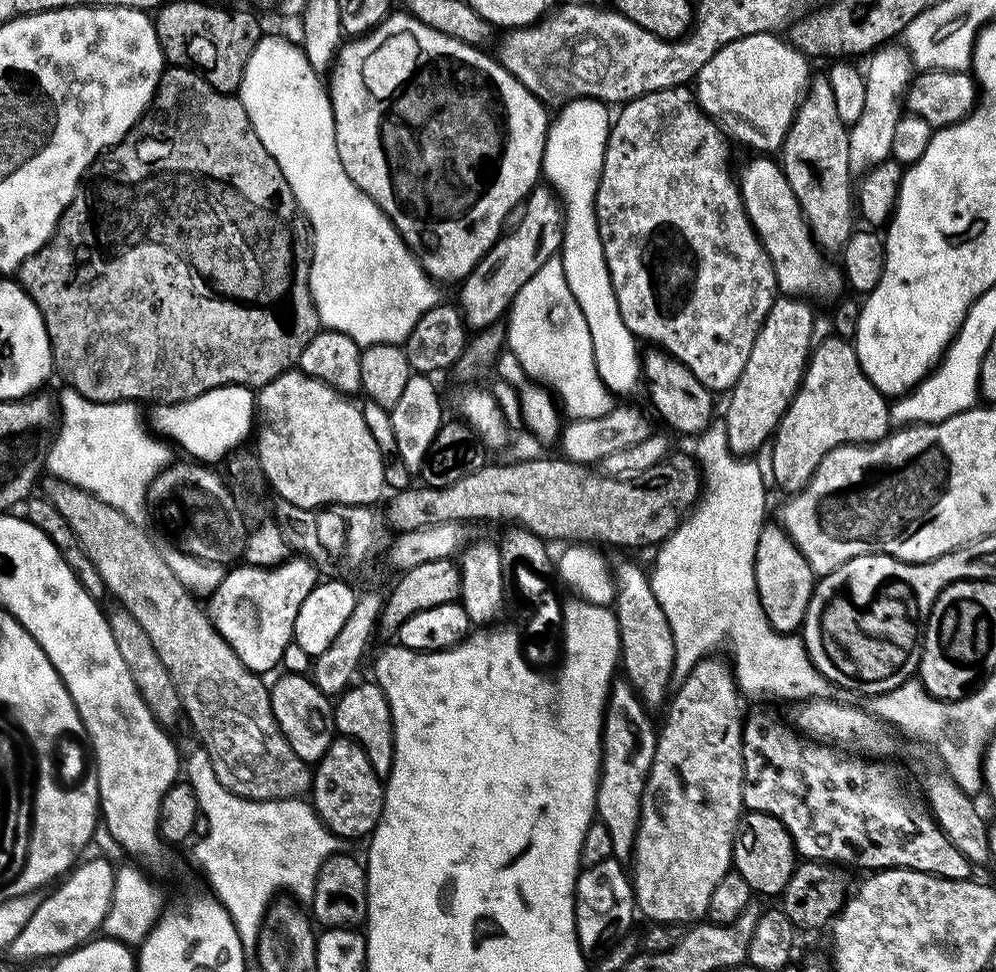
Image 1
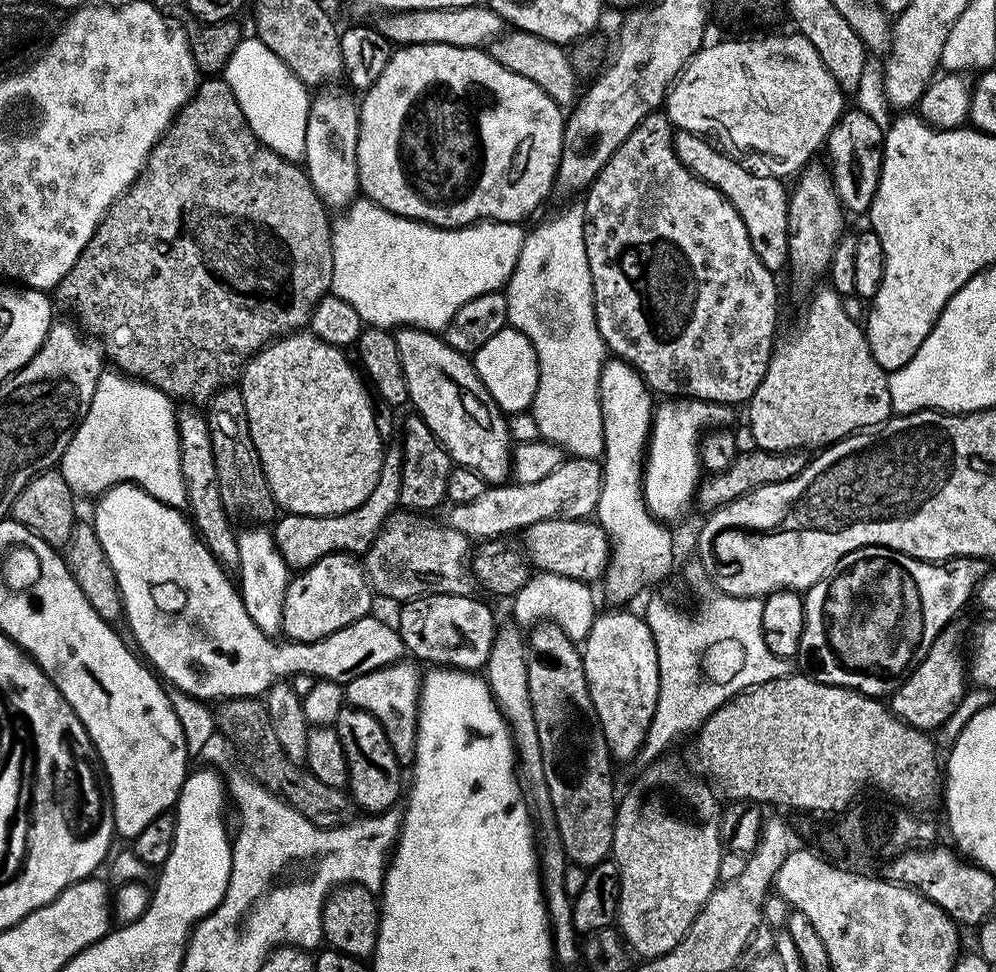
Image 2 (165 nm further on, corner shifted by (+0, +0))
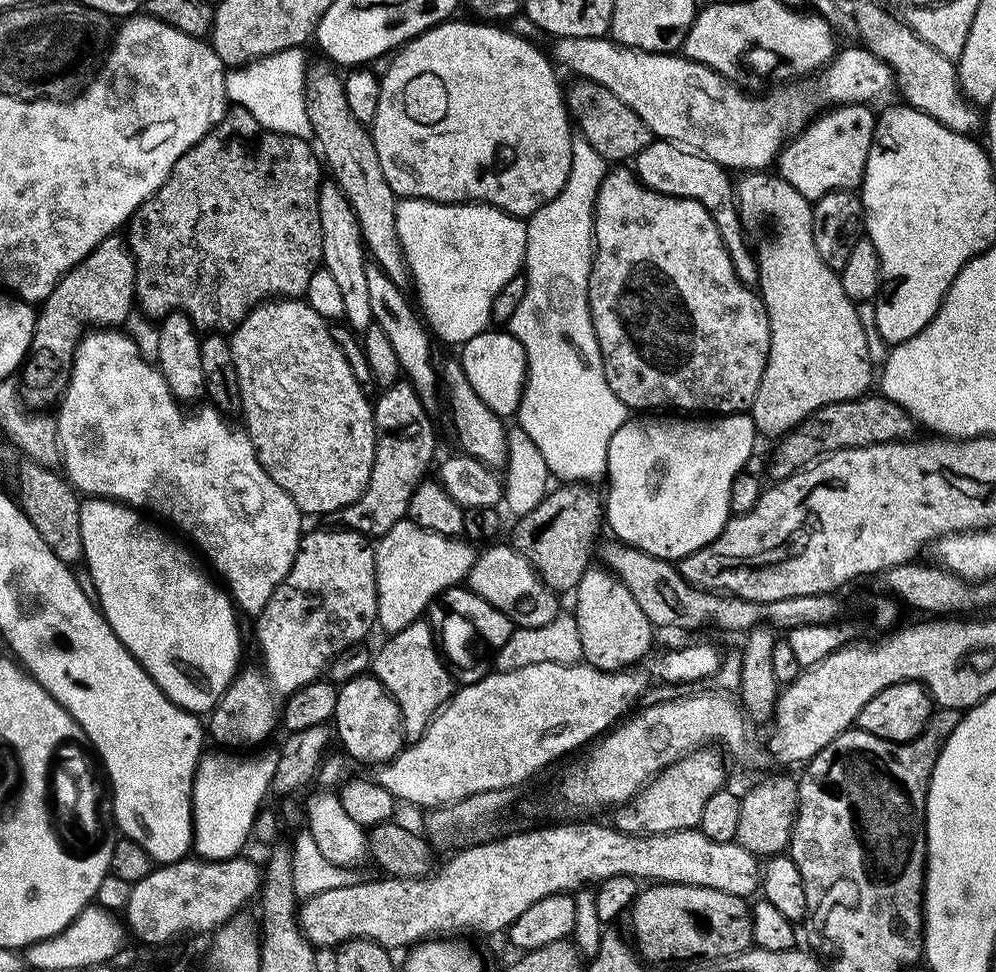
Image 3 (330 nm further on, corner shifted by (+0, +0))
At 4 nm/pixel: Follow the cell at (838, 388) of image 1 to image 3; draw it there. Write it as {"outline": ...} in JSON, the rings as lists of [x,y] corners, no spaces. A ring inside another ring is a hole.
{"outline":[[[761,170],[758,172],[750,172],[739,177],[738,183],[735,185],[736,202],[740,210],[740,220],[744,223],[745,233],[749,237],[754,238],[754,251],[756,253],[756,261],[760,267],[760,283],[758,285],[759,295],[764,302],[764,309],[768,311],[768,321],[770,322],[770,354],[766,362],[766,370],[762,374],[762,382],[758,386],[758,394],[754,394],[754,402],[750,409],[750,415],[756,424],[757,433],[768,436],[783,437],[792,429],[805,420],[812,412],[817,412],[822,406],[833,404],[834,402],[846,402],[847,400],[856,400],[858,397],[865,395],[869,391],[868,388],[874,384],[874,365],[868,347],[866,346],[866,334],[862,330],[862,322],[858,318],[858,310],[856,304],[846,294],[846,290],[842,290],[842,282],[839,275],[832,271],[830,266],[824,264],[822,258],[819,257],[818,250],[815,249],[814,234],[812,233],[812,210],[813,205],[806,199],[802,198],[802,194],[798,194],[798,190],[794,190],[794,186],[790,186],[790,182],[786,182],[778,174],[771,176],[771,171]]]}

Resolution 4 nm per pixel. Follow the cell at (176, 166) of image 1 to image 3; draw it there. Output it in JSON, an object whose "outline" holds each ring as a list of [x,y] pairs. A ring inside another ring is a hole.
{"outline":[[[243,110],[229,111],[222,122],[214,125],[196,145],[186,150],[186,154],[182,154],[182,158],[178,158],[168,181],[132,215],[132,219],[126,225],[128,247],[136,260],[135,303],[141,312],[151,318],[163,318],[172,312],[184,312],[197,329],[228,334],[261,302],[273,298],[303,297],[310,286],[310,278],[322,264],[322,222],[318,214],[318,194],[322,183],[320,168],[322,172],[321,161],[311,143],[297,136],[283,136],[280,132],[270,132]]]}

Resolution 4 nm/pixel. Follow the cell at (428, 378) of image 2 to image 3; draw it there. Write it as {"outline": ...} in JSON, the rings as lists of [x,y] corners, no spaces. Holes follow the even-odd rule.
{"outline":[[[370,264],[366,270],[366,283],[369,287],[370,310],[375,325],[389,335],[393,349],[398,355],[401,373],[408,383],[412,384],[415,392],[425,404],[425,407],[433,407],[433,402],[438,398],[438,372],[431,365],[433,339],[419,318],[415,307],[408,302],[401,285],[393,282],[384,271],[375,264]]]}

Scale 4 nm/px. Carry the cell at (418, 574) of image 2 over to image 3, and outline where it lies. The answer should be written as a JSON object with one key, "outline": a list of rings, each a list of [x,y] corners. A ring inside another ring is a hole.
{"outline":[[[508,542],[496,544],[493,548],[486,549],[480,557],[475,557],[467,574],[466,584],[474,594],[502,610],[502,614],[511,618],[516,628],[546,626],[562,612],[556,601],[559,600],[557,593],[544,584],[534,565]]]}

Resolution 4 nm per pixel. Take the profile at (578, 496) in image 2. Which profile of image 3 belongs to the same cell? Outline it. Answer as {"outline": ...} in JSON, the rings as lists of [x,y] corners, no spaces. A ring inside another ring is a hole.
{"outline":[[[407,518],[390,526],[388,533],[375,541],[374,551],[376,553],[376,619],[379,627],[384,627],[385,633],[388,634],[400,632],[406,626],[417,623],[423,617],[420,615],[423,612],[425,615],[429,611],[433,601],[447,588],[457,587],[472,568],[472,560],[470,555],[468,556],[468,544],[464,538],[431,532]]]}

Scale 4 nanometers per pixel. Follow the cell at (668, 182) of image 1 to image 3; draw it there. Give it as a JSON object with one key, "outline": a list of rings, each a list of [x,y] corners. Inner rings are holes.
{"outline":[[[616,166],[605,174],[596,191],[592,231],[594,255],[588,279],[588,305],[592,311],[594,330],[604,359],[606,382],[610,382],[610,390],[618,394],[618,398],[629,410],[679,410],[684,414],[747,413],[754,402],[754,394],[758,394],[758,386],[762,382],[762,374],[766,370],[770,354],[768,311],[764,309],[763,299],[736,277],[732,259],[722,242],[722,234],[706,206],[696,200],[667,196],[650,190],[645,184],[641,184],[631,167]]]}

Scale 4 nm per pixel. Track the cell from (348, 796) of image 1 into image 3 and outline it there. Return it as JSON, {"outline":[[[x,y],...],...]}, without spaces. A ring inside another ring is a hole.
{"outline":[[[361,674],[343,681],[339,685],[334,732],[340,736],[340,744],[356,760],[364,764],[383,766],[406,747],[404,723],[396,699],[386,690],[382,682],[371,674]]]}

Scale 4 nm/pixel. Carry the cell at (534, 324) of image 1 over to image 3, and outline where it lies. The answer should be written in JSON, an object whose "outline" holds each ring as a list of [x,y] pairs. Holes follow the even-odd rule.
{"outline":[[[582,138],[573,139],[572,161],[570,162],[570,174],[566,178],[566,186],[553,200],[546,202],[537,212],[533,212],[531,216],[527,217],[528,237],[526,238],[526,250],[522,269],[522,275],[525,278],[525,293],[518,302],[517,309],[514,310],[513,316],[510,317],[506,323],[507,331],[525,348],[525,358],[527,360],[527,379],[524,382],[520,407],[514,415],[515,419],[518,421],[519,428],[530,436],[531,441],[538,446],[539,451],[541,451],[543,457],[546,458],[546,466],[549,467],[551,475],[560,482],[603,481],[608,471],[608,447],[610,446],[610,438],[614,438],[614,430],[618,430],[618,426],[622,426],[625,420],[629,419],[630,416],[628,407],[618,398],[618,394],[614,394],[614,390],[610,390],[610,382],[606,382],[604,359],[600,353],[598,338],[596,337],[594,322],[592,321],[592,311],[588,305],[588,279],[590,278],[592,257],[594,255],[592,217],[596,211],[596,191],[602,182],[602,178],[608,171],[610,171],[609,165],[594,150],[594,146],[590,146],[590,142],[586,142]]]}

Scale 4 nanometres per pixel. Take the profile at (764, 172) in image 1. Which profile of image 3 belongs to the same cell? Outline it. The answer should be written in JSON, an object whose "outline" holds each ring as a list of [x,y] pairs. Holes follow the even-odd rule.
{"outline":[[[653,139],[634,158],[634,171],[641,184],[650,190],[661,192],[667,196],[677,196],[687,200],[696,200],[714,218],[718,230],[722,234],[722,242],[732,259],[736,277],[747,288],[755,289],[760,283],[760,267],[756,261],[756,253],[750,247],[749,237],[744,230],[744,223],[740,220],[740,210],[736,202],[734,180],[718,162],[709,156],[671,144],[669,140]]]}

